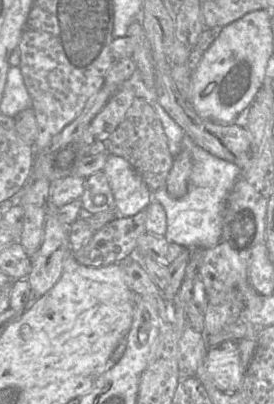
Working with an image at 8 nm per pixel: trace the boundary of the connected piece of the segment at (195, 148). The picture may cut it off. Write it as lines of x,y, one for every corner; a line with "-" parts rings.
187,134
183,137
182,149
190,150
192,153
192,170
187,194
180,199
174,199
168,194
166,187
161,187
152,192
152,200
159,202
165,209
166,240
186,248
211,249
221,241
226,200
241,174
241,169
234,163
209,154

